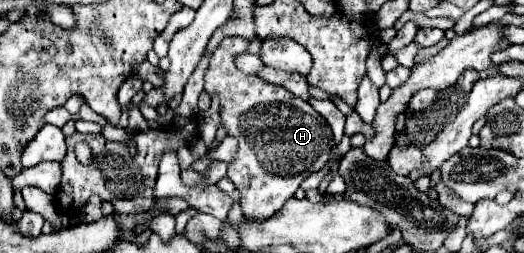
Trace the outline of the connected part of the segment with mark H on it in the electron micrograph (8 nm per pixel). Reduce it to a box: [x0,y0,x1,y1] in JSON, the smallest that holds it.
[204,37,332,221]

